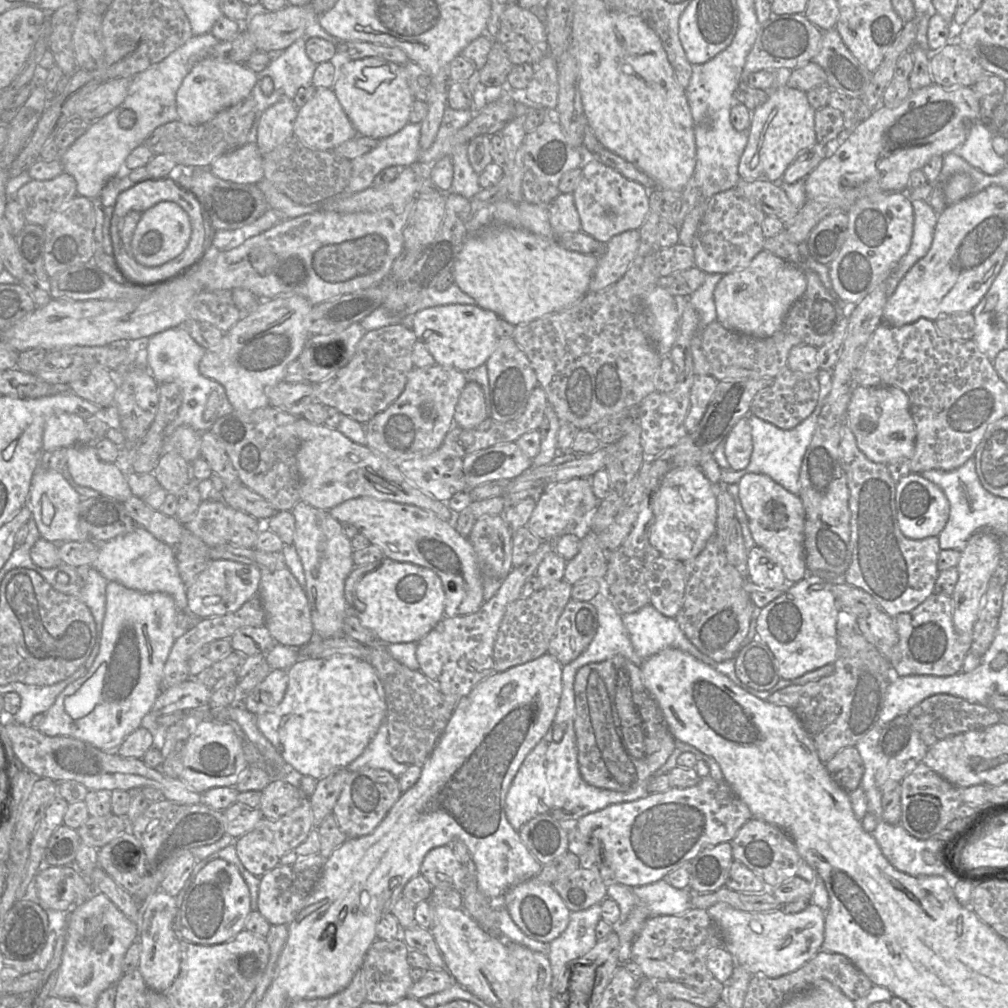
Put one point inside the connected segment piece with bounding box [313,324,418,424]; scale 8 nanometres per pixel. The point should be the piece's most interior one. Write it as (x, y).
(376, 376)

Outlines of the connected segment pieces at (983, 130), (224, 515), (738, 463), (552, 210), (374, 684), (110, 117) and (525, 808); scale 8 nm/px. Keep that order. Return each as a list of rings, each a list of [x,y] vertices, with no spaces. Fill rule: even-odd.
[[[981,121],[972,124],[963,145],[956,153],[968,164],[987,175],[996,175],[1007,168],[1005,158],[996,154],[992,147],[994,133]]]
[[[204,500],[184,525],[208,547],[229,543],[229,521],[236,510],[223,501]]]
[[[743,418],[733,427],[725,442],[724,453],[730,469],[745,469],[750,463],[752,451],[751,427],[747,419]]]
[[[560,193],[549,205],[550,225],[557,235],[573,234],[581,230],[581,221],[572,193]]]
[[[348,655],[301,658],[286,671],[288,685],[283,700],[274,710],[257,715],[257,726],[286,763],[299,773],[320,780],[357,759],[380,725],[386,722],[387,706],[383,686],[368,661]]]
[[[210,32],[202,35],[193,35],[186,43],[173,51],[164,60],[131,78],[127,96],[122,104],[102,118],[91,122],[87,131],[61,154],[60,161],[64,172],[69,173],[76,179],[77,195],[90,199],[97,197],[107,183],[122,175],[124,171],[130,171],[125,170],[125,161],[132,150],[142,145],[159,126],[179,119],[176,107],[176,94],[183,79],[197,62],[205,58],[206,50],[218,42],[219,40]],[[126,109],[134,111],[136,114],[136,123],[133,127],[124,129],[120,127],[118,117]]]
[[[562,671],[562,693],[554,721],[548,732],[526,756],[506,795],[506,817],[516,831],[540,814],[550,815],[562,823],[576,823],[581,817],[609,805],[635,801],[648,795],[647,780],[640,781],[636,788],[629,792],[597,788],[586,783],[579,771],[574,721],[574,690],[570,692],[569,701],[569,686],[565,687]],[[556,726],[564,729],[564,735],[559,742],[553,740],[553,730]]]

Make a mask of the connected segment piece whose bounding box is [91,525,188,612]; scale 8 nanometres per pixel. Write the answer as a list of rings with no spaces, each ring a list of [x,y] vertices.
[[[136,525],[130,532],[100,543],[98,557],[91,566],[107,581],[116,581],[126,588],[143,593],[167,593],[173,597],[178,612],[188,609],[187,586],[179,575],[174,549],[143,527]]]

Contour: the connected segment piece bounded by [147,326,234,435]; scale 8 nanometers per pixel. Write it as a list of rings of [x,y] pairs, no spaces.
[[[183,326],[167,329],[149,337],[147,369],[159,384],[174,382],[182,392],[182,404],[175,419],[167,426],[166,435],[183,425],[189,426],[199,433],[204,433],[217,419],[234,411],[224,387],[218,382],[202,376],[199,372],[199,362],[205,352],[206,349],[191,337]]]

